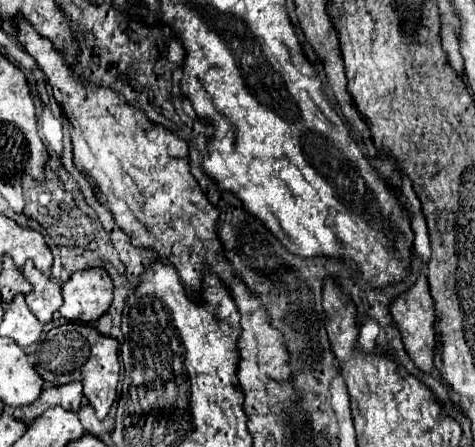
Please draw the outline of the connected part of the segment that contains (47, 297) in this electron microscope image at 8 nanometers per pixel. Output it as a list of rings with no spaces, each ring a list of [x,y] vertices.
[[[28,260],[22,268],[24,278],[32,284],[32,292],[26,294],[26,302],[30,312],[42,322],[50,322],[54,312],[62,306],[62,294],[60,294],[60,286],[54,284],[52,278],[48,278],[46,274],[42,274],[40,270],[34,268],[34,264]]]

